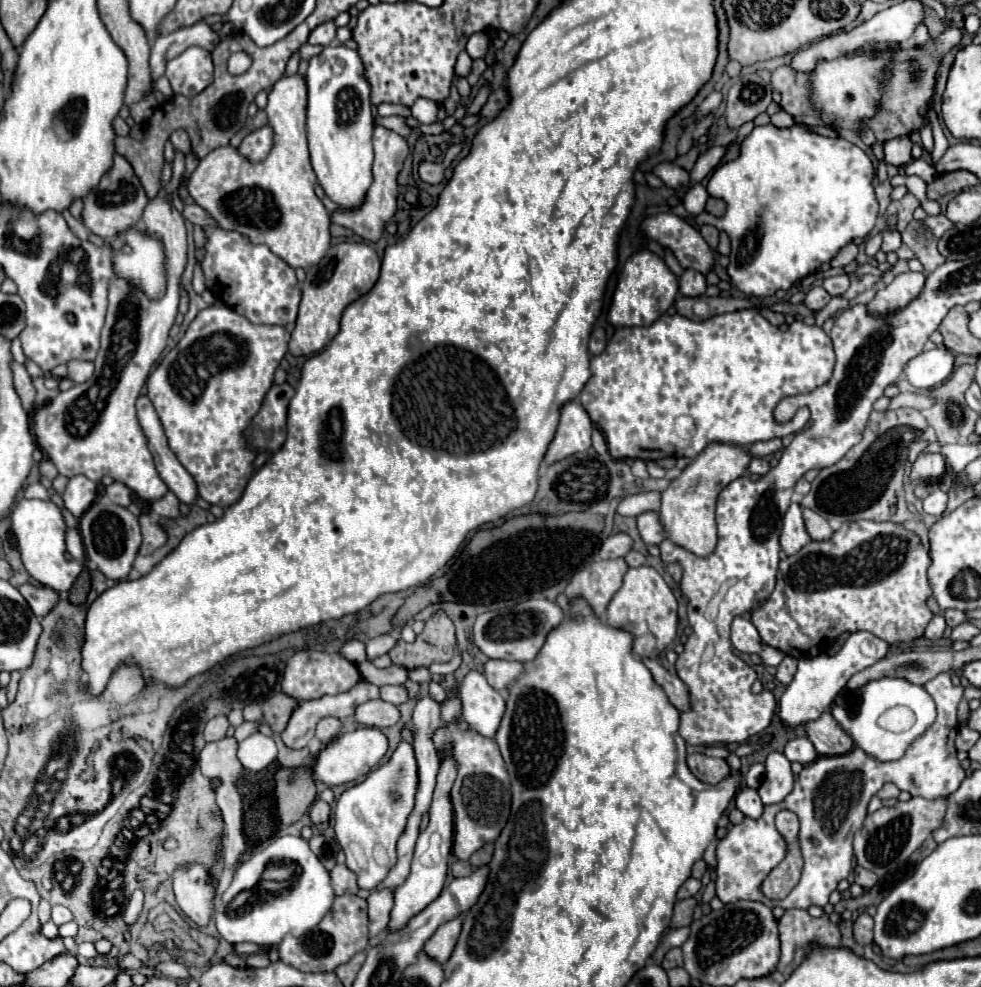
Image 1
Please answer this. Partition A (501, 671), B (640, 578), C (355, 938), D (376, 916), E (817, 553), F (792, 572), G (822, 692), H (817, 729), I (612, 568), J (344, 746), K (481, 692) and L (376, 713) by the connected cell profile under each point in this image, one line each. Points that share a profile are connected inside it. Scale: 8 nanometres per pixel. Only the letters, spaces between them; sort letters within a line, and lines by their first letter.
A
B
C
D
E F
G
H
I
J
K
L

